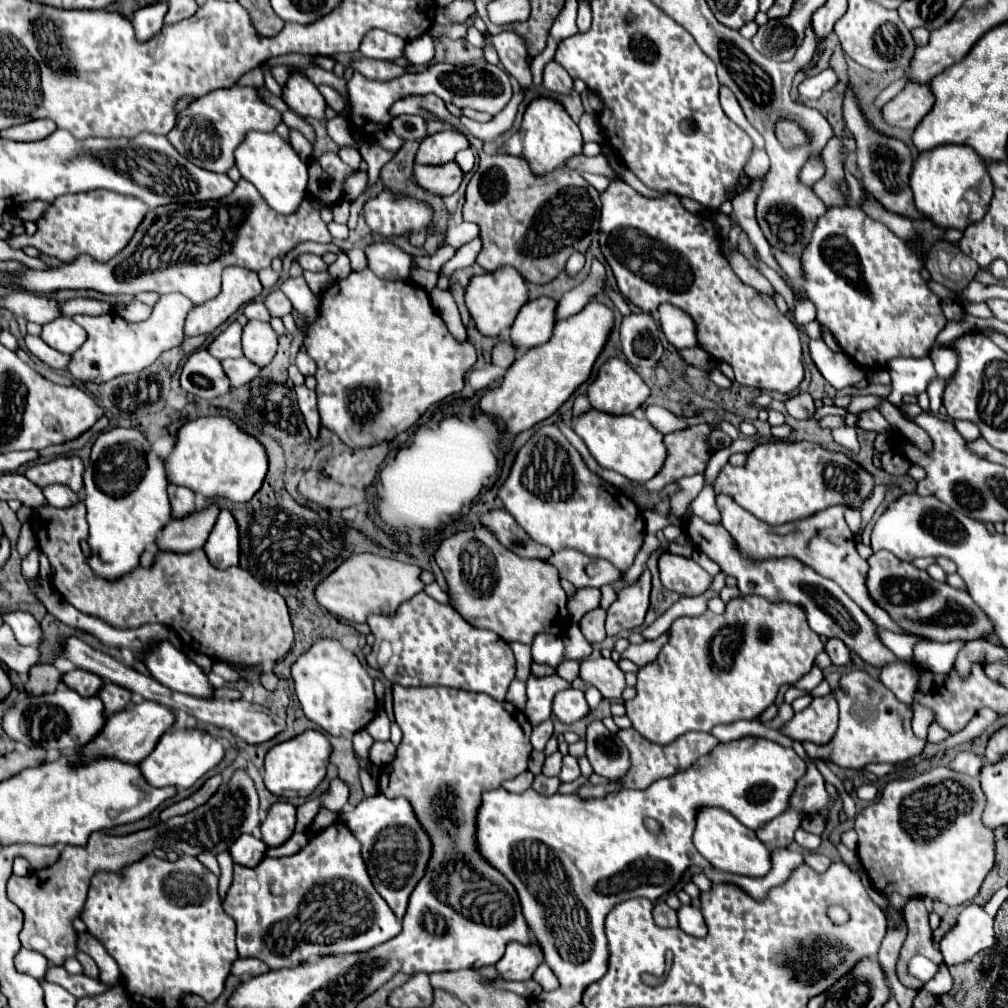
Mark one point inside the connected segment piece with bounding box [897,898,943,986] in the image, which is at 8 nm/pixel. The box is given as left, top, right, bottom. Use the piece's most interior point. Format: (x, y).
(919, 940)

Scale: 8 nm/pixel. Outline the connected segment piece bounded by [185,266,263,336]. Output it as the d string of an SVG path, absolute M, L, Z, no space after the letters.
M229 266L223 270L223 290L217 298L195 306L187 314L185 336L211 334L243 304L255 300L263 292L259 276L247 268Z

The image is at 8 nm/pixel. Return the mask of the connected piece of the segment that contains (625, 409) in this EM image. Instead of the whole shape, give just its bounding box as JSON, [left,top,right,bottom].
[587,360,649,416]

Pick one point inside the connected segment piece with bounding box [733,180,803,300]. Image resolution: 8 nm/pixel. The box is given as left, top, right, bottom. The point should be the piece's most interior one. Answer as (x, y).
(743, 204)

